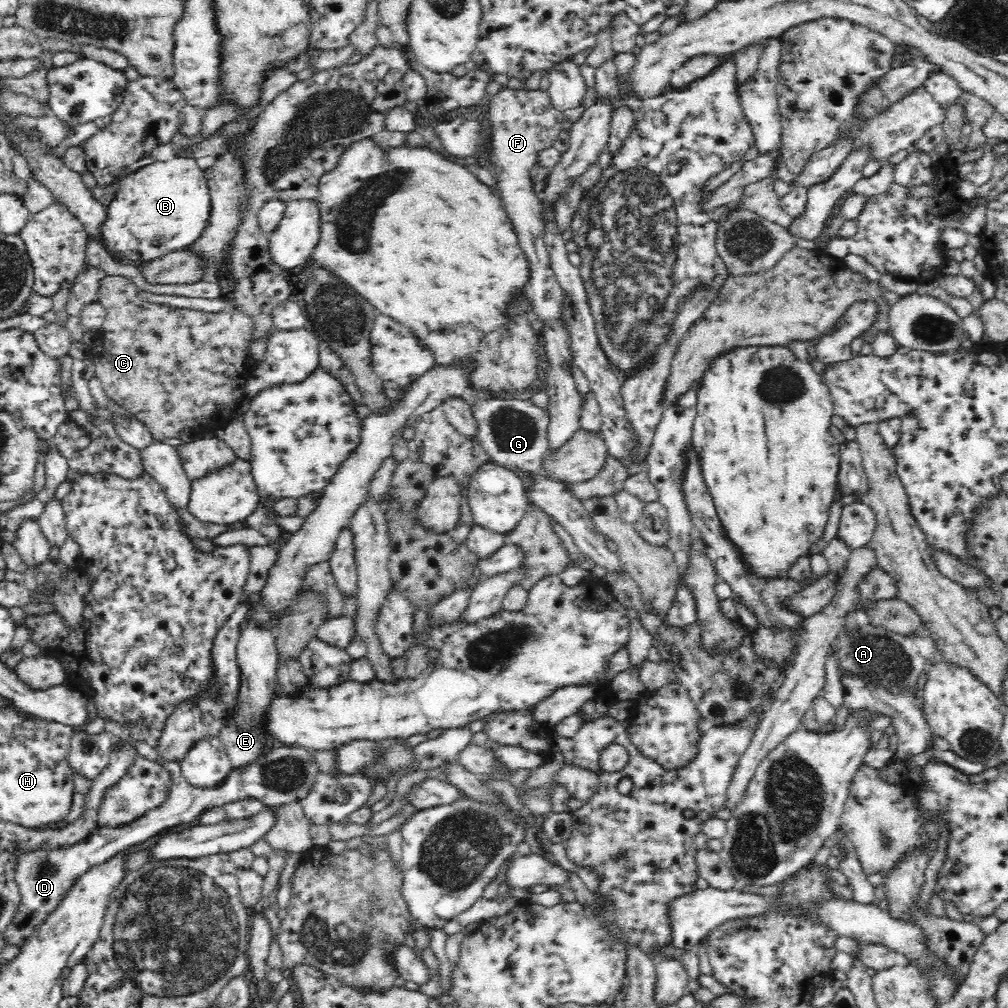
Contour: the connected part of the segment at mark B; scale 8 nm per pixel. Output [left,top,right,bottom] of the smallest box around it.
[101,156,211,263]

